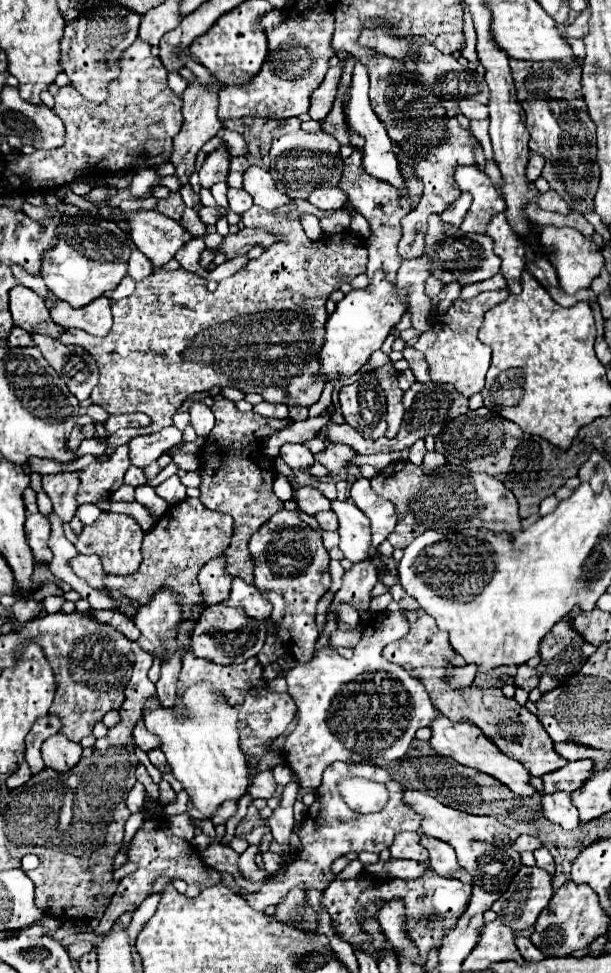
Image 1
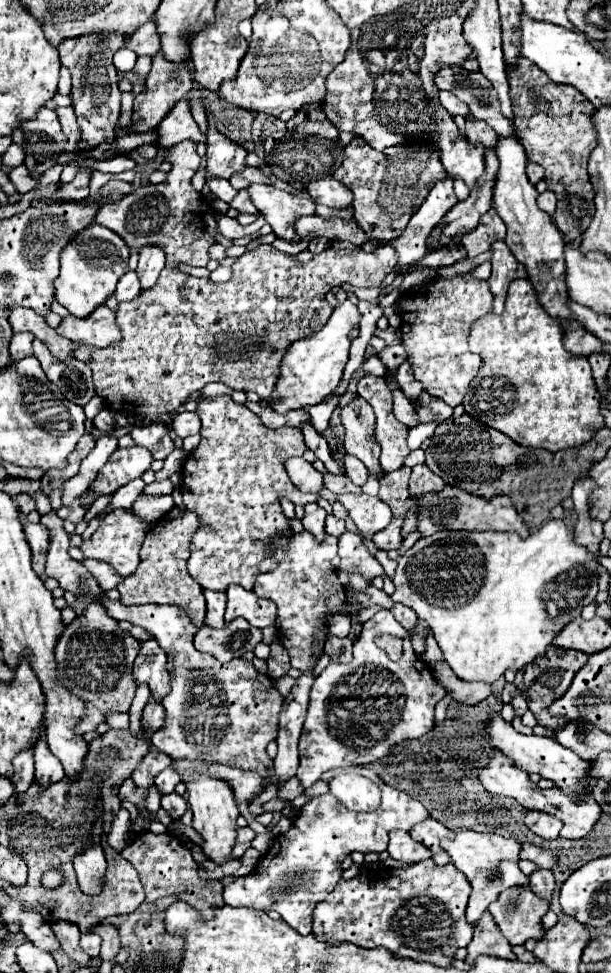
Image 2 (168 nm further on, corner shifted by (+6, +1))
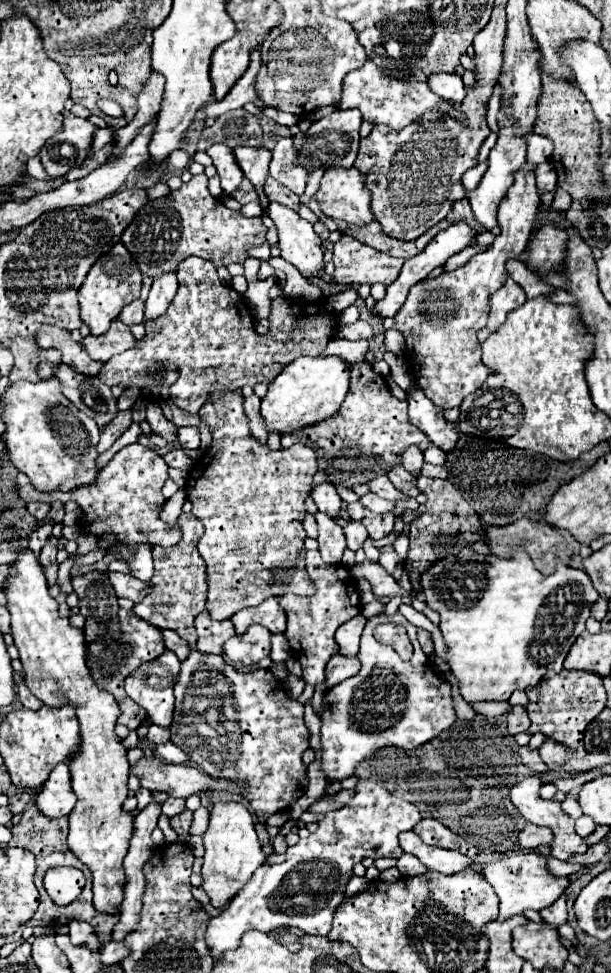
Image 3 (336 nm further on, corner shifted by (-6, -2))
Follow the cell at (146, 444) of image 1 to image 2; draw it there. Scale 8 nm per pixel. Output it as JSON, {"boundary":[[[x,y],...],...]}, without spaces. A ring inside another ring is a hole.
{"boundary":[[[135,445],[131,449],[115,449],[109,461],[97,473],[95,481],[85,491],[81,505],[89,509],[97,497],[113,495],[125,483],[141,477],[151,467],[151,461],[151,453],[143,447]]]}

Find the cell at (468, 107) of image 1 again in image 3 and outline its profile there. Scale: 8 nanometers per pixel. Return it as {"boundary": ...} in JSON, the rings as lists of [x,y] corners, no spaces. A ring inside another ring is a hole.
{"boundary":[[[439,72],[439,74],[431,74],[429,76],[429,88],[441,96],[443,100],[447,102],[453,102],[453,104],[461,104],[463,98],[465,98],[465,86],[461,82],[461,76],[457,76],[455,72],[453,74],[445,74],[445,72]]]}

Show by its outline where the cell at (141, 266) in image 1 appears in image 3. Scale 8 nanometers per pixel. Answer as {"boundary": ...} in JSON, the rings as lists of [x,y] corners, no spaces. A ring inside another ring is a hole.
{"boundary":[[[137,298],[135,302],[127,304],[127,306],[121,310],[119,318],[121,318],[127,326],[131,326],[131,324],[141,324],[141,322],[143,322],[143,306],[145,306],[145,302],[143,302],[141,298]]]}

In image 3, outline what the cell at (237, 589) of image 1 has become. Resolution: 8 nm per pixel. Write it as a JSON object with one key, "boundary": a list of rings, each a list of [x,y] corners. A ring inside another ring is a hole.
{"boundary":[[[267,598],[267,602],[261,602],[259,606],[239,610],[235,616],[231,616],[231,622],[235,624],[237,634],[243,634],[253,624],[265,626],[271,634],[283,634],[287,628],[287,616],[277,598]]]}

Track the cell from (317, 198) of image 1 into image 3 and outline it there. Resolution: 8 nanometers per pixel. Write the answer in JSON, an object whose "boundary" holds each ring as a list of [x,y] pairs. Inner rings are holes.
{"boundary":[[[331,168],[321,178],[321,188],[317,190],[317,200],[321,212],[331,218],[341,218],[353,224],[367,224],[373,218],[369,208],[371,194],[363,186],[357,168]]]}

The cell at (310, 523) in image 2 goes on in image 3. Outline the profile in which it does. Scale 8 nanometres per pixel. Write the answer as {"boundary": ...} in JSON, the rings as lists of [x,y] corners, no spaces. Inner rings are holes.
{"boundary":[[[317,512],[315,520],[317,520],[317,526],[319,526],[317,542],[319,542],[321,558],[327,564],[339,564],[341,554],[345,550],[345,536],[343,536],[341,526],[331,516],[327,516],[323,512]]]}

